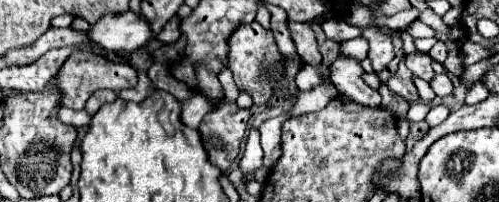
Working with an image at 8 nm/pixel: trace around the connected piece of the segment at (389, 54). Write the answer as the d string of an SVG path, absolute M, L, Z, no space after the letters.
M367 25L367 27L361 27L361 37L369 41L369 59L373 69L381 71L395 57L391 35L385 35L379 25Z

